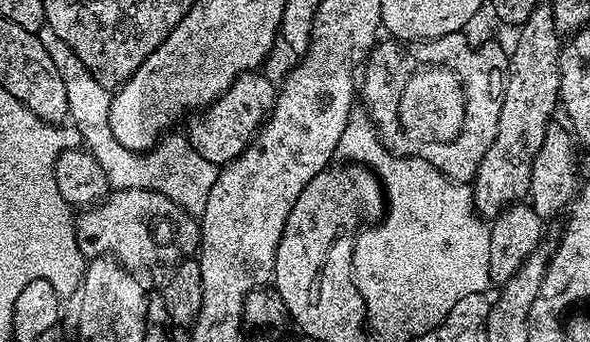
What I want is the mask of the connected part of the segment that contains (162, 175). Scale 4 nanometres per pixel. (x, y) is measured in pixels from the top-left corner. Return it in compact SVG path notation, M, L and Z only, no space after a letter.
M43 25L37 35L44 48L47 49L48 56L59 69L60 76L63 77L68 97L67 117L71 125L80 132L83 149L86 149L103 169L107 185L115 190L140 188L141 190L160 192L190 214L200 216L204 205L207 204L208 194L218 179L219 169L210 161L205 160L204 156L200 156L192 148L185 135L165 135L146 151L124 148L112 134L111 124L108 121L108 112L111 111L113 98L111 89L100 84L92 76L92 72L88 71L84 60L81 60L80 56L72 51L66 40L57 35L52 25Z

